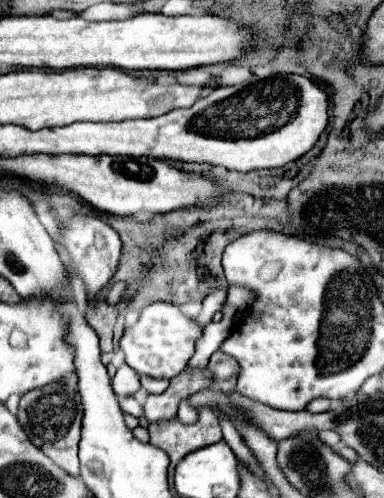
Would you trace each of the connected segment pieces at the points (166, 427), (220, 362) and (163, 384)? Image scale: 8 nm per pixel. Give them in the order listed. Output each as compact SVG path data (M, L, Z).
M199 407L197 421L193 425L183 425L177 417L169 421L159 421L149 425L149 443L163 449L171 457L169 465L169 481L173 479L175 465L191 451L207 447L215 443L215 439L223 439L219 421L213 411L207 407Z
M215 351L209 361L209 371L211 375L215 375L215 387L219 387L219 391L235 391L239 363L235 363L231 355L223 351Z
M141 377L143 381L143 389L147 393L163 393L169 387L169 381L159 381L159 379L151 379L151 377Z

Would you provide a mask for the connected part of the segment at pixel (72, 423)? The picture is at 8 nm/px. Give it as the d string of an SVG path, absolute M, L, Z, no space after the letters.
M75 371L71 375L65 375L59 379L59 383L51 383L43 389L29 391L19 401L17 419L31 439L35 447L39 447L59 469L63 469L69 475L79 475L79 459L77 459L77 443L81 433L81 419L83 419L83 407L79 399L77 389L77 375Z

